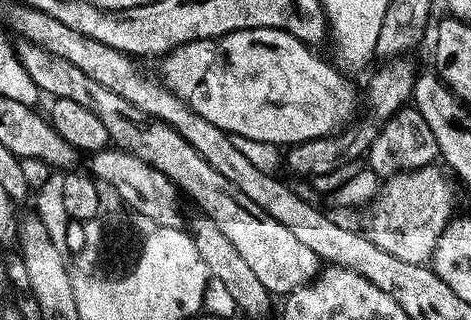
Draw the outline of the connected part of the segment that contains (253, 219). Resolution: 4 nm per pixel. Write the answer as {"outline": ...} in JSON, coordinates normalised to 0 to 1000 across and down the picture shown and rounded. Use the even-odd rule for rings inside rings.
{"outline":[[[49,128],[38,138],[36,169],[53,228],[70,241],[76,275],[89,294],[93,284],[108,309],[163,316],[163,328],[180,328],[180,341],[191,341],[214,391],[223,391],[236,447],[251,469],[270,472],[325,516],[325,528],[361,553],[395,619],[399,609],[410,631],[425,634],[431,644],[429,669],[452,688],[461,716],[469,716],[469,728],[495,753],[495,778],[512,791],[529,841],[537,841],[537,856],[552,872],[554,891],[563,891],[563,903],[575,909],[577,925],[607,928],[679,856],[682,813],[673,791],[631,753],[631,741],[622,741],[622,728],[614,728],[597,691],[571,678],[571,666],[537,641],[537,628],[529,628],[520,603],[512,603],[469,541],[461,541],[461,528],[452,528],[452,516],[444,516],[444,503],[435,503],[435,491],[427,491],[427,478],[418,478],[418,466],[410,466],[410,453],[401,453],[401,441],[393,441],[376,403],[310,359],[291,341],[291,328],[265,316],[265,303],[248,303],[240,278],[223,278],[223,266],[197,253],[189,228],[172,228],[163,203],[104,169],[93,147]]]}

